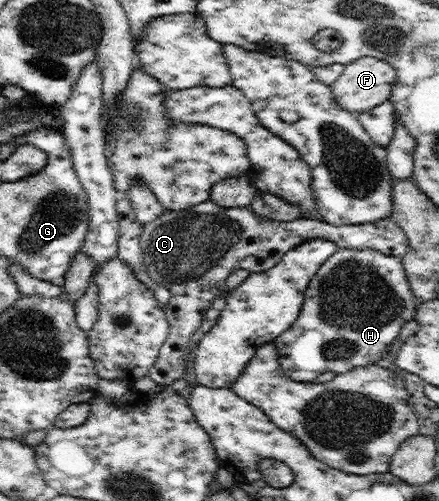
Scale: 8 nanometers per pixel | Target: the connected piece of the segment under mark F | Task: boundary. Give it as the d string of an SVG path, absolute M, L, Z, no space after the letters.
M364 56L345 66L343 73L331 85L334 99L344 110L354 114L368 111L388 101L396 84L396 68L392 64L372 56Z

